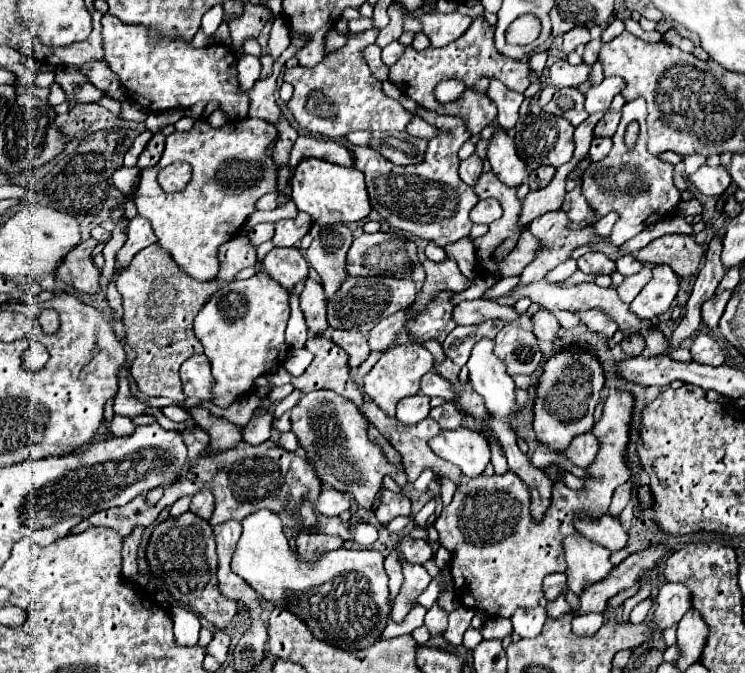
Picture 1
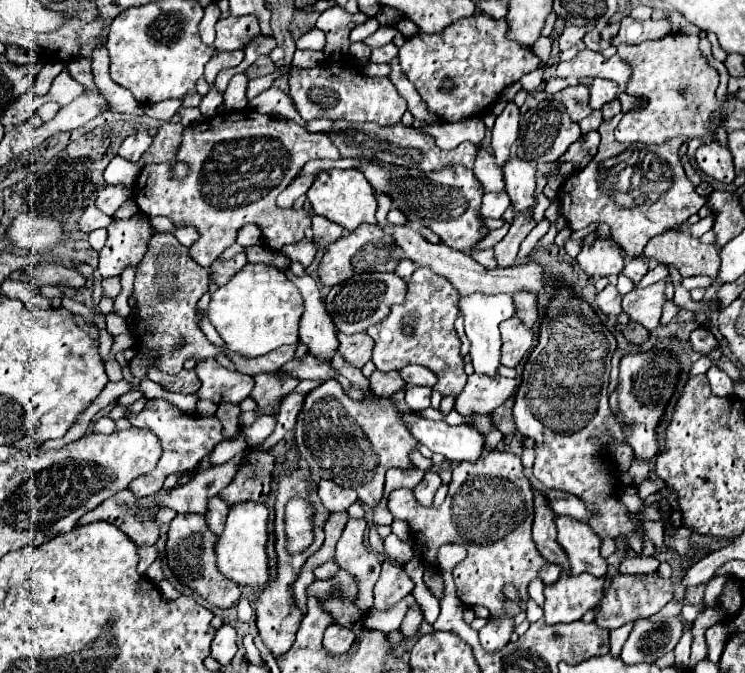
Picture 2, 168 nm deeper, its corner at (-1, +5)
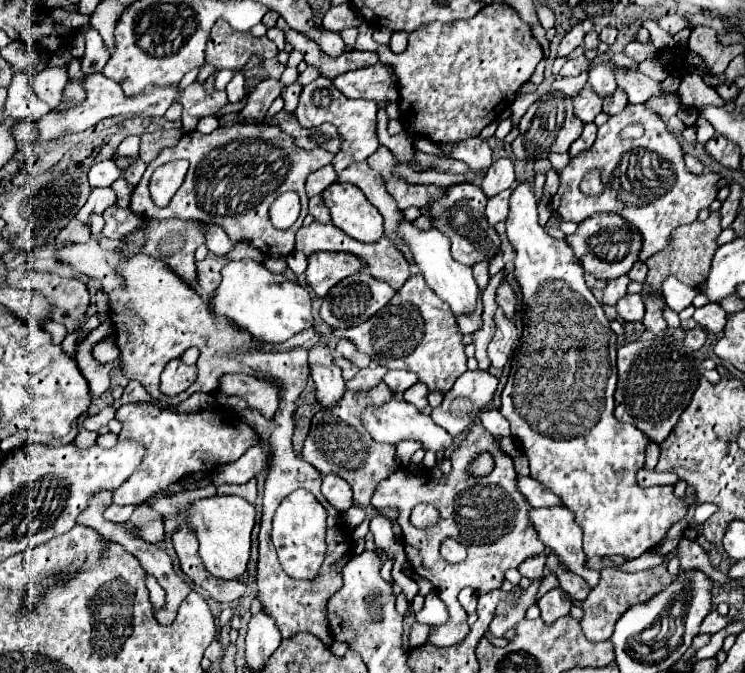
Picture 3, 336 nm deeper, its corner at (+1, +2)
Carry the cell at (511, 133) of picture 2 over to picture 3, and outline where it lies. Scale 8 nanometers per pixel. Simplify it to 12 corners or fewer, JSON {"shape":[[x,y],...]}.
{"shape":[[500,158],[488,168],[482,188],[494,196],[512,188],[512,160]]}

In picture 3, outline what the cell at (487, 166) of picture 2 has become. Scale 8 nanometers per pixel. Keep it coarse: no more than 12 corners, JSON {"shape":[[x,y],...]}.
{"shape":[[484,138],[462,140],[452,158],[466,162],[472,172],[492,164]]}

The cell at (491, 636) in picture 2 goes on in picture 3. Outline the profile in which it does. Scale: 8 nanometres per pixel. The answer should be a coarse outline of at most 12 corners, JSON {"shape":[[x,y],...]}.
{"shape":[[538,580],[518,604],[500,604],[490,624],[492,636],[504,636],[536,600]]}

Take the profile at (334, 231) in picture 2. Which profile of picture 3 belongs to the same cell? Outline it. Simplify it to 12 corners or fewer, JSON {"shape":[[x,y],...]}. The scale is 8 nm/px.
{"shape":[[322,196],[310,198],[308,214],[322,224],[330,222],[330,214],[322,204]]}

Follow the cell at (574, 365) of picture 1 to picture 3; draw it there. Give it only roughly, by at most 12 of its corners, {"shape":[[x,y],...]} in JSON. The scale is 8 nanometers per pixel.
{"shape":[[516,182],[524,332],[502,416],[586,556],[638,558],[688,506],[640,488],[616,334]]}

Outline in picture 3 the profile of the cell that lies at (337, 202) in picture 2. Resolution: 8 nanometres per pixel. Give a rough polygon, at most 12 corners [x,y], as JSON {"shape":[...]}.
{"shape":[[330,184],[324,206],[350,238],[376,242],[382,216],[354,184]]}

